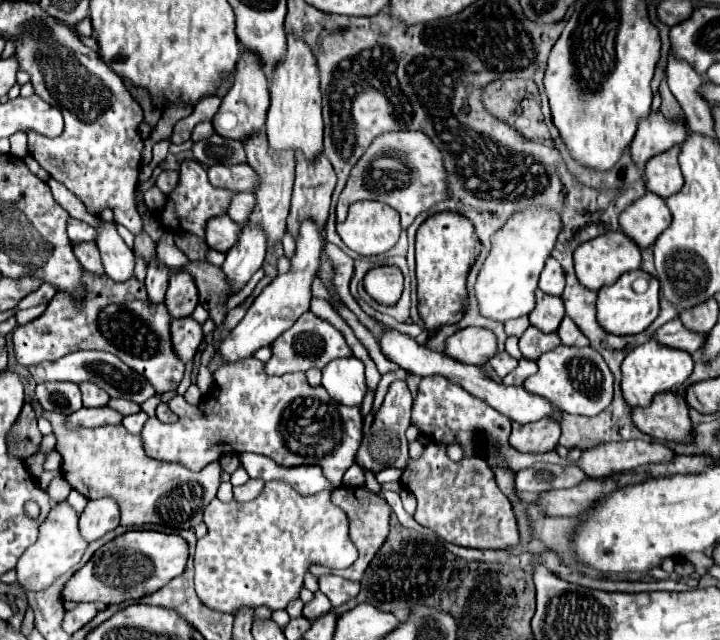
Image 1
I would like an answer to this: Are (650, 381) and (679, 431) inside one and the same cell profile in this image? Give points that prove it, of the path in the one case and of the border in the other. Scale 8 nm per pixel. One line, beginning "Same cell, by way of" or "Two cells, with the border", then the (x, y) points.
Two cells, with the border (631, 408), (647, 407), (650, 403), (652, 403), (652, 399), (658, 393), (663, 393), (664, 391), (677, 390)

